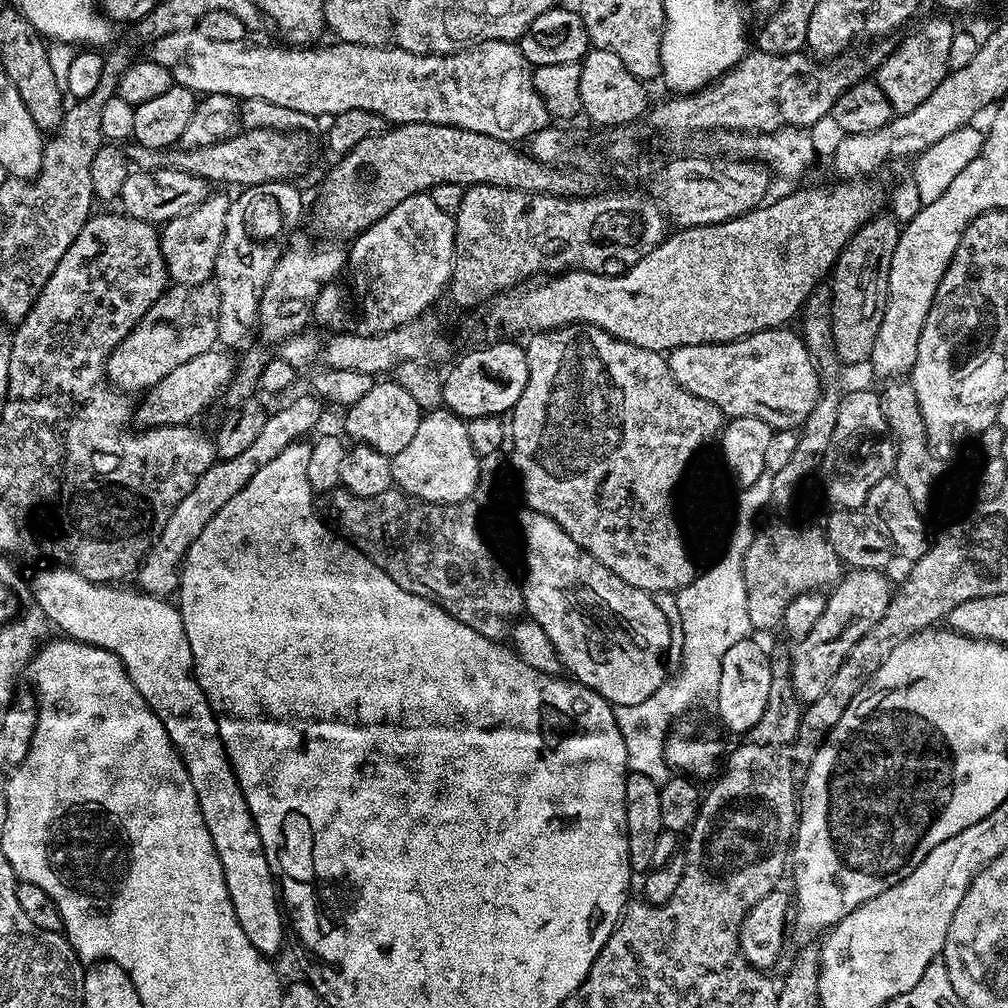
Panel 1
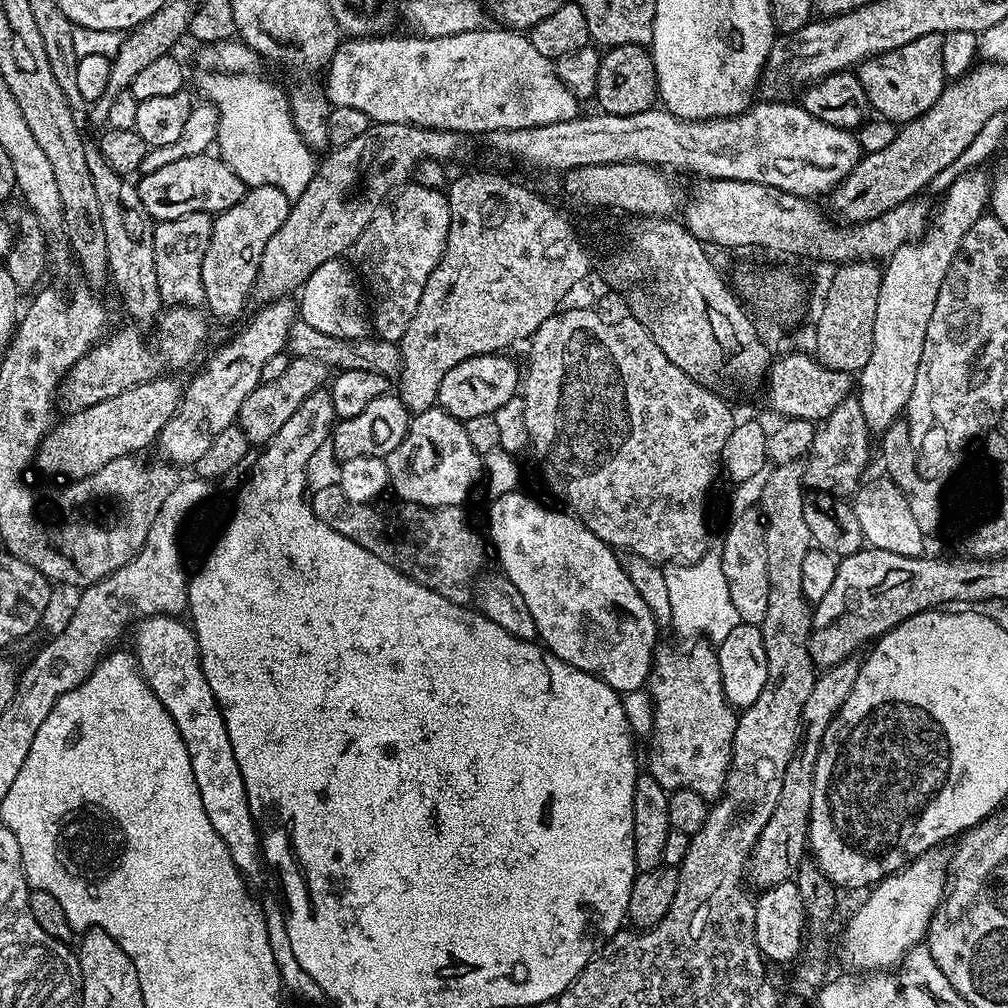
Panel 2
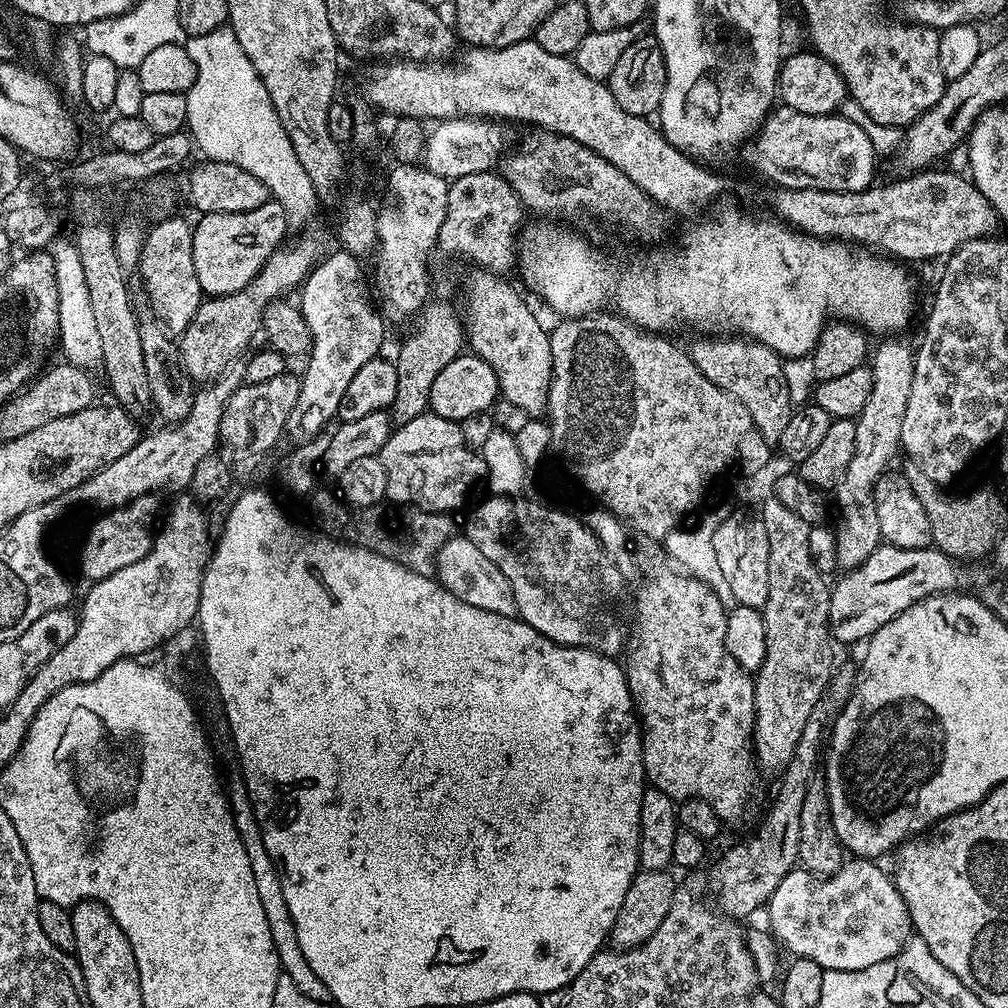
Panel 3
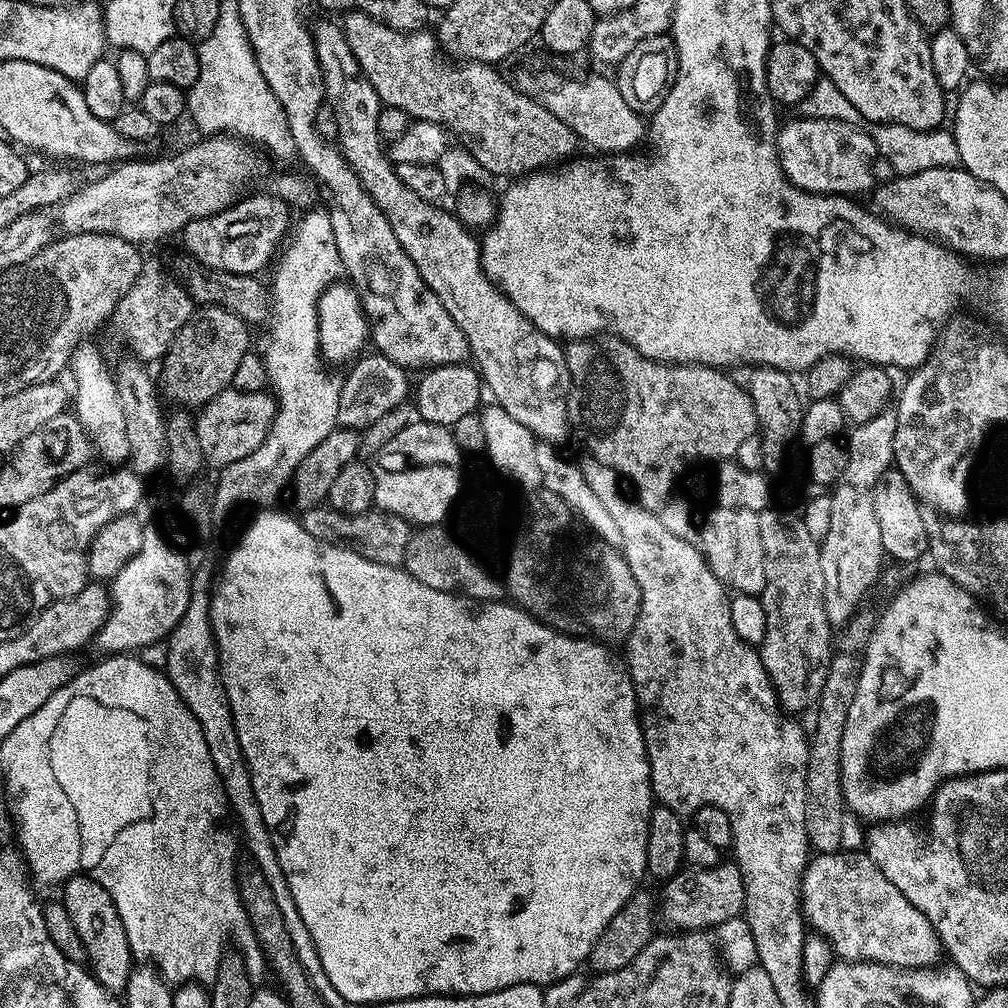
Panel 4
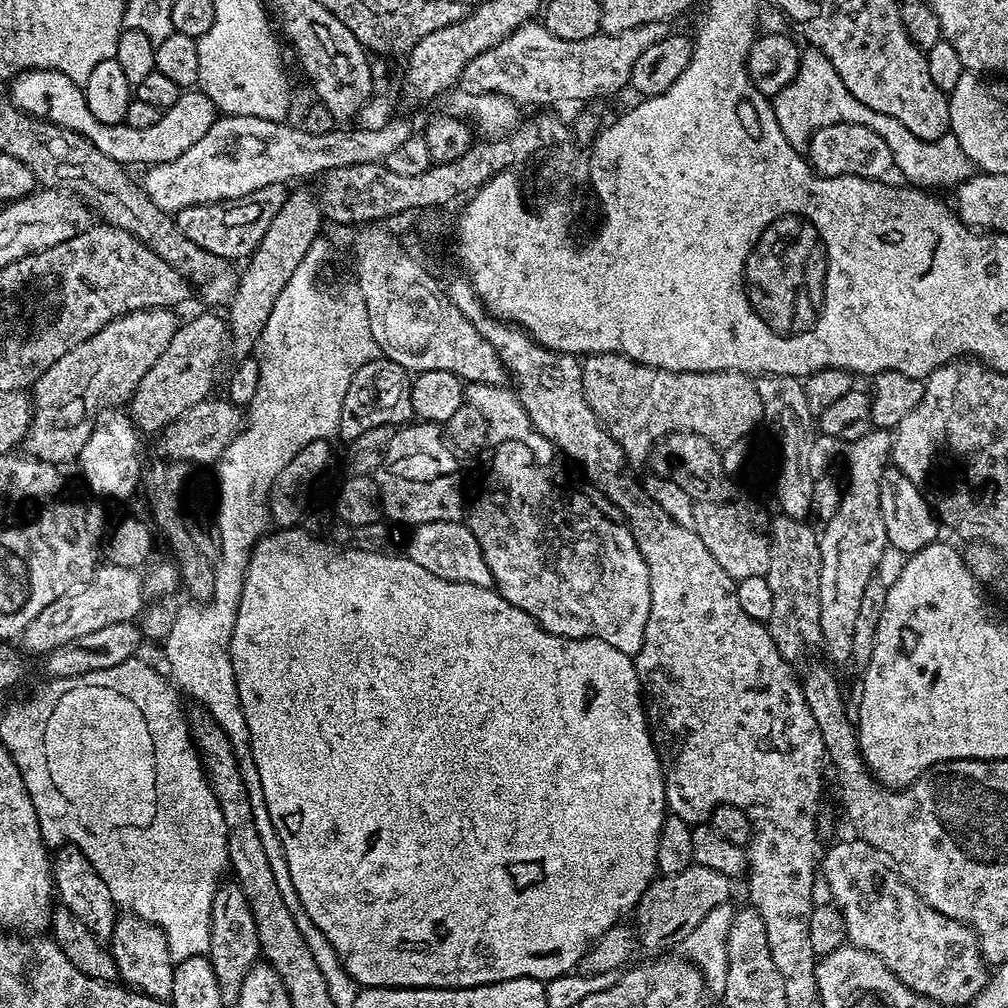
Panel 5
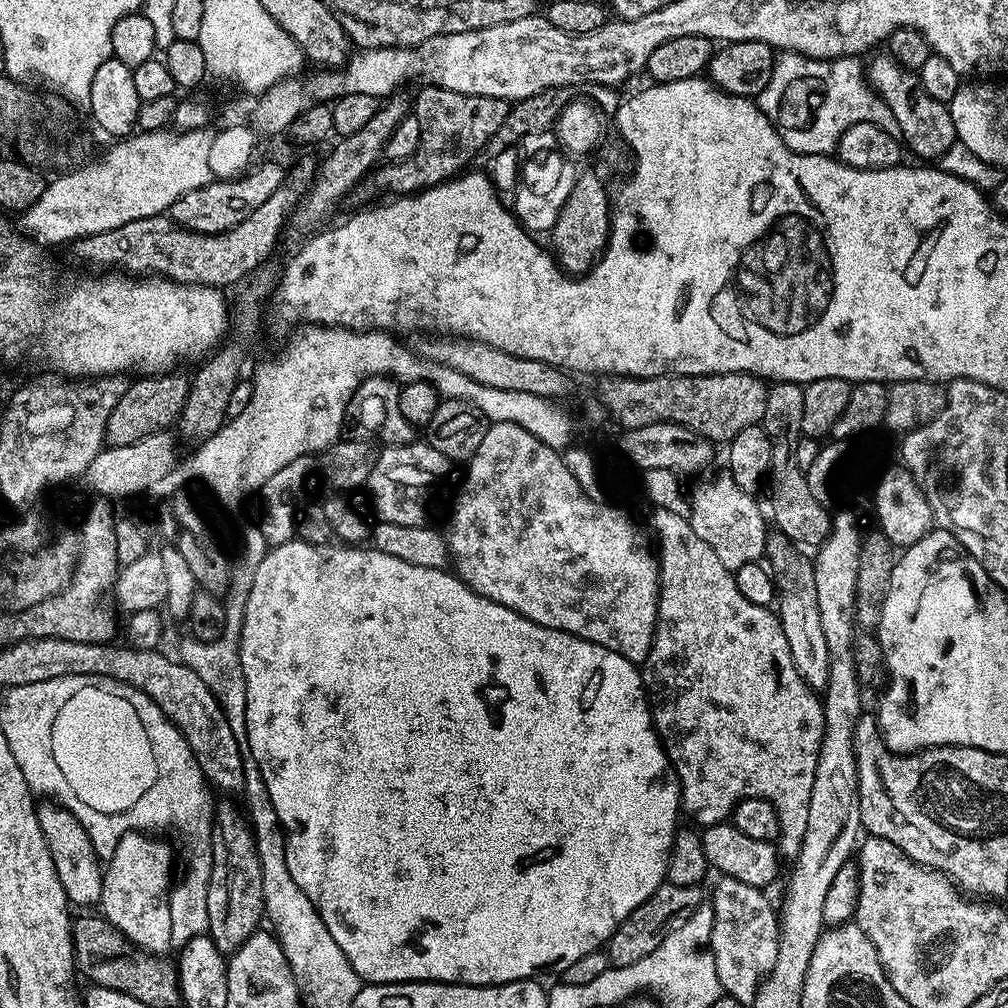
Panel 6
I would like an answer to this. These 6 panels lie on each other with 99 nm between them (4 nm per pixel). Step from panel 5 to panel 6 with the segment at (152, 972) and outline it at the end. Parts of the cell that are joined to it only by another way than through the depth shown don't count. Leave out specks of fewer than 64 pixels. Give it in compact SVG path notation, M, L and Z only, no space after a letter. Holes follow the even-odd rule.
M143 831L128 832L122 837L114 854L107 857L98 905L104 919L110 921L132 947L149 952L151 956L164 956L173 951L172 919L168 905L170 889L174 884L172 848L160 840L163 839L153 838Z

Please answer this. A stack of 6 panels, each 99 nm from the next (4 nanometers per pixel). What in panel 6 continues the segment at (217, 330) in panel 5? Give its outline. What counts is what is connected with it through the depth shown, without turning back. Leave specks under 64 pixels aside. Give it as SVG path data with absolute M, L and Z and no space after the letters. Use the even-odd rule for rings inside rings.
M148 374L129 383L126 394L118 402L118 406L114 406L114 414L110 414L110 422L106 426L106 440L109 445L130 446L130 442L138 442L138 438L171 429L179 421L180 412L188 397L190 380L187 375L176 375Z

